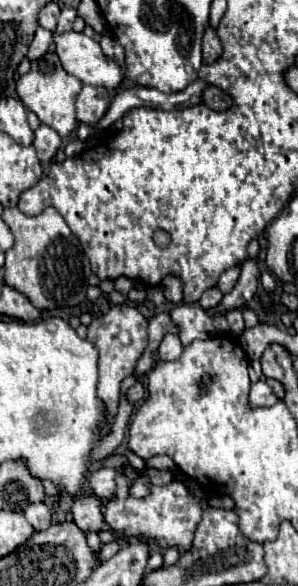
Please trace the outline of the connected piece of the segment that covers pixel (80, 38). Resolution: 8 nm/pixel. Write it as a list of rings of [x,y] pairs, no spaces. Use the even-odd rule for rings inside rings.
[[[54,32],[52,40],[64,70],[76,76],[82,84],[116,88],[122,82],[120,66],[104,56],[94,38],[78,32]]]

